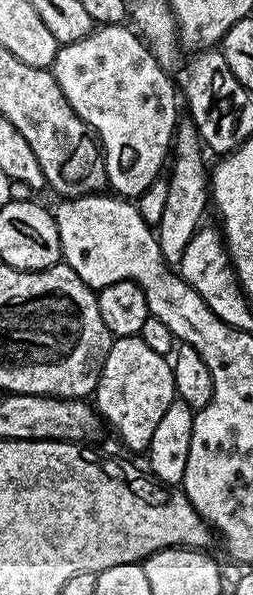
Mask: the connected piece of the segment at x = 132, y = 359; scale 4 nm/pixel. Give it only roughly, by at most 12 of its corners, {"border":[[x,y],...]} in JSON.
{"border":[[115,338],[94,408],[143,454],[177,396],[171,360]]}

